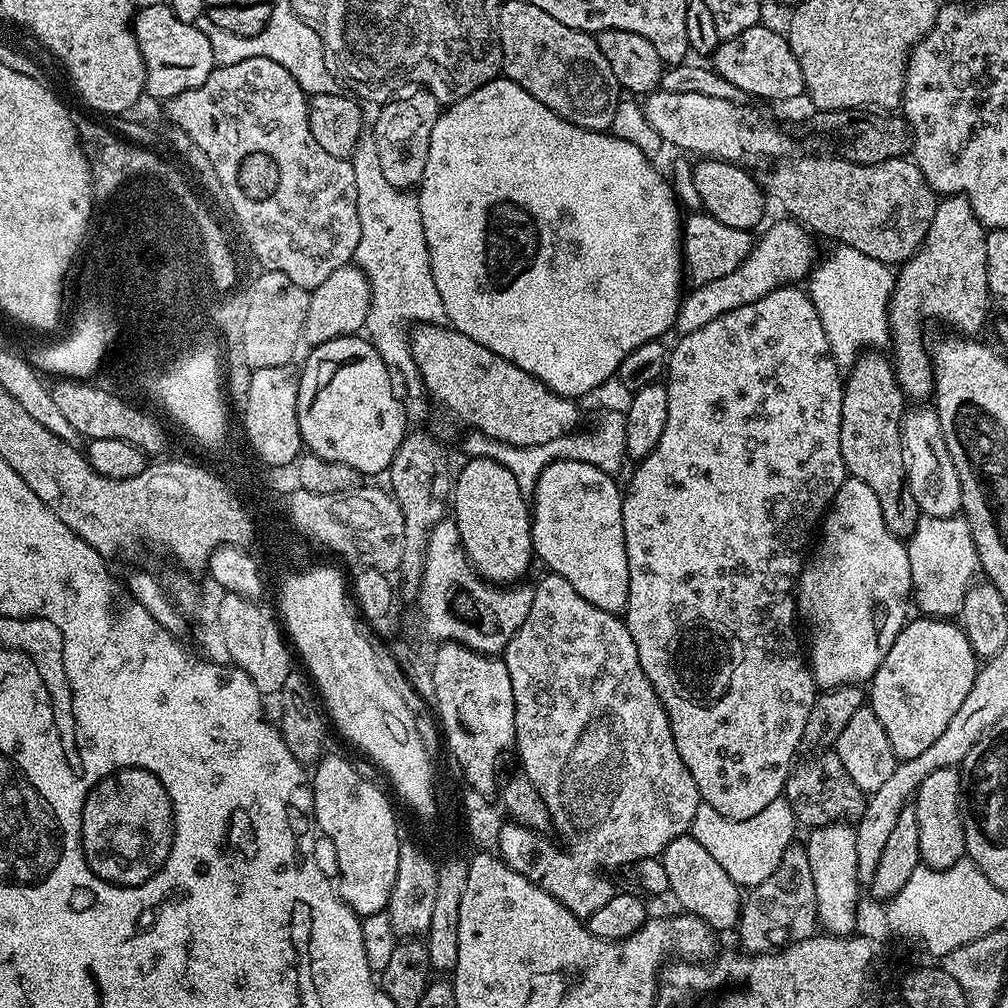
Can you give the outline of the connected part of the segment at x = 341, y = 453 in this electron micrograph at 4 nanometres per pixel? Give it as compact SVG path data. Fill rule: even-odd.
M355 335L339 336L325 344L317 344L309 352L312 353L304 369L301 367L298 372L298 430L303 447L318 458L354 466L364 478L387 473L394 462L394 454L398 454L398 446L402 446L410 431L410 417L390 386L390 374L386 374L378 350L367 339Z

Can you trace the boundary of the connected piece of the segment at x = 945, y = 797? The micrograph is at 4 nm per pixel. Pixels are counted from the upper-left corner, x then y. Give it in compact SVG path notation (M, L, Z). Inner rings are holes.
M956 768L934 770L918 786L914 807L918 814L918 850L929 868L949 868L965 859L964 820L960 816L960 774Z

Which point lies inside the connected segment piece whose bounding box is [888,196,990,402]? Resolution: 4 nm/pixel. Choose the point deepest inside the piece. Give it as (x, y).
(945, 279)

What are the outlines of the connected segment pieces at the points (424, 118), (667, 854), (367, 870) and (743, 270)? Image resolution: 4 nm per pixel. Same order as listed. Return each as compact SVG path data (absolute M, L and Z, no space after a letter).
M412 90L416 92L412 92L409 96L400 96L397 95L395 98L397 100L392 100L388 105L385 106L384 109L381 110L380 113L376 116L376 125L371 125L370 128L370 138L376 144L376 153L378 154L378 162L382 166L382 174L386 174L386 182L390 182L390 186L394 186L395 188L399 188L401 190L412 190L417 187L420 183L420 179L424 177L424 171L426 170L426 158L430 158L430 134L434 130L434 126L438 122L438 118L440 117L442 111L442 105L436 101L434 98L434 94L427 90Z
M685 834L675 837L664 848L659 855L662 866L666 866L666 875L670 877L671 895L676 895L676 900L681 904L683 911L690 916L703 916L704 921L714 930L720 928L735 929L740 923L740 909L742 907L742 889L740 885L734 883L730 874L718 866L718 862L711 856L706 849L699 844L692 835Z
M325 755L314 769L316 773L310 776L312 805L316 811L314 823L323 835L324 832L328 835L332 852L336 855L336 868L340 871L338 895L361 918L383 912L388 906L390 890L394 890L394 877L398 874L398 850L402 843L392 804L378 785L371 784L350 761L340 756Z
M791 218L783 219L776 220L768 229L766 229L767 227L763 229L763 232L765 231L764 237L761 240L759 237L753 243L746 262L742 262L742 266L738 266L738 270L732 271L731 274L725 274L722 278L714 278L714 282L695 285L691 289L693 292L689 296L687 293L681 299L680 309L676 315L676 323L674 325L675 331L678 330L677 333L683 334L694 330L702 330L702 326L706 326L706 322L714 322L714 318L718 318L730 310L738 310L738 306L746 306L750 302L758 302L758 298L770 294L776 288L795 285L797 282L803 281L811 273L818 260L815 244L817 241L814 239L813 233L807 231L803 224L798 224Z

